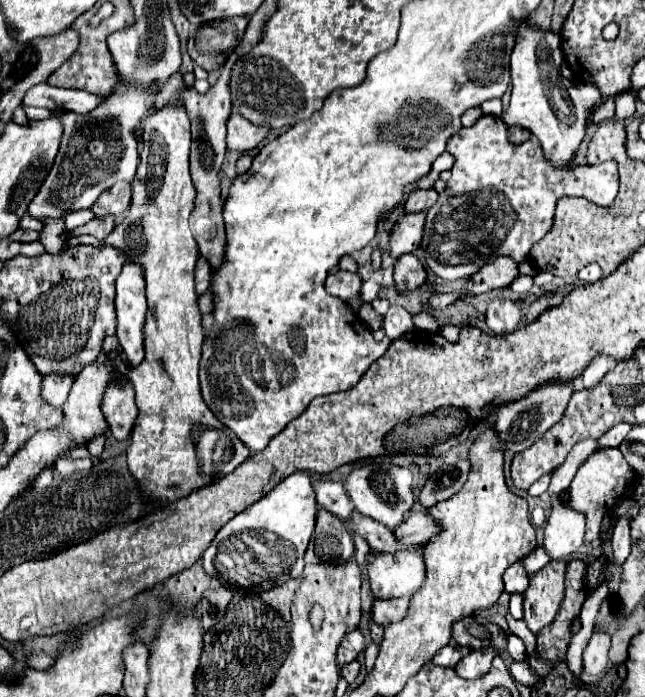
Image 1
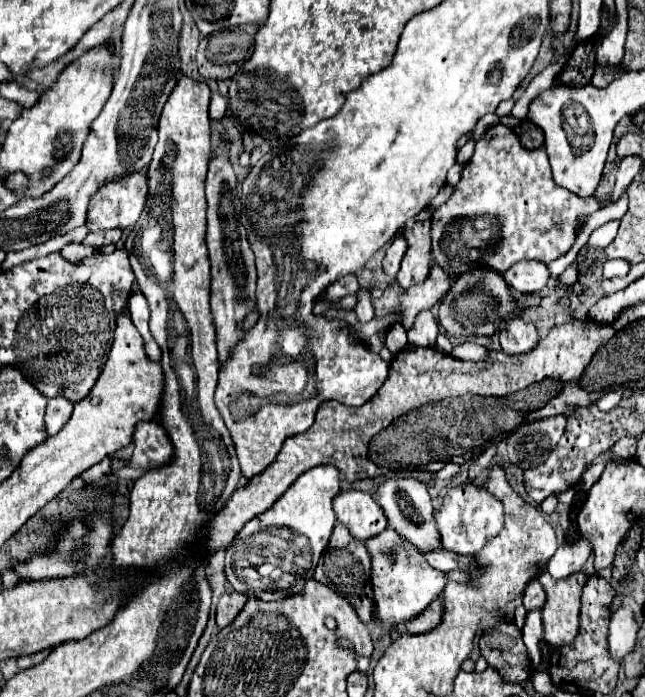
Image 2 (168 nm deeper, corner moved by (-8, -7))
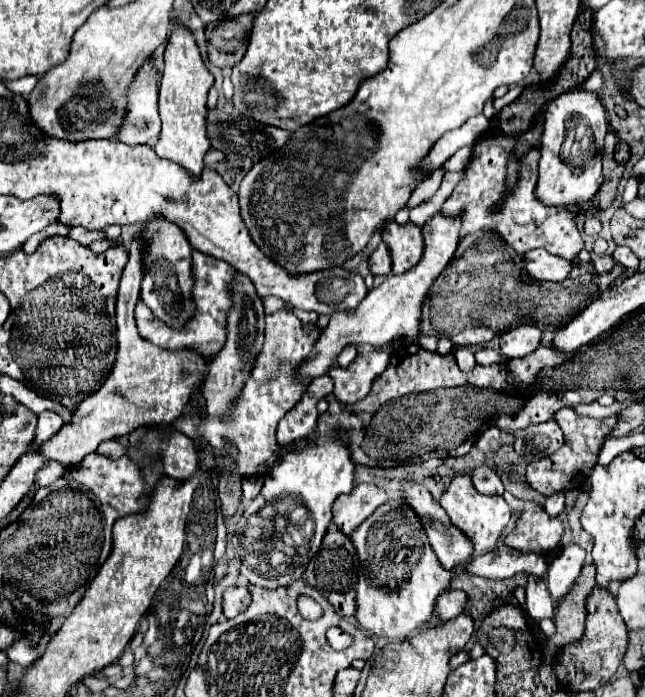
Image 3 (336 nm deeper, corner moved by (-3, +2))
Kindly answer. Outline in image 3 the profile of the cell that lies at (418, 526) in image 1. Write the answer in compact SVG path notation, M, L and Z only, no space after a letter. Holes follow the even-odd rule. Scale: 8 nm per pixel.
M468 474L454 476L452 484L442 494L440 504L448 512L454 526L464 530L464 534L470 534L470 540L474 542L474 548L476 548L476 556L482 556L482 554L498 548L500 538L502 538L502 530L508 526L510 516L512 516L506 500L502 496L484 496L484 494L476 492L472 478Z

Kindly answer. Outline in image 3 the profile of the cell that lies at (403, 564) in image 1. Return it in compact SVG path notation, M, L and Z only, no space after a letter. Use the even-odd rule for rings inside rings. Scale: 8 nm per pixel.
M404 498L388 500L350 538L360 560L354 614L360 628L388 640L404 640L418 628L424 628L434 616L438 596L450 588L452 574L438 562L410 504Z

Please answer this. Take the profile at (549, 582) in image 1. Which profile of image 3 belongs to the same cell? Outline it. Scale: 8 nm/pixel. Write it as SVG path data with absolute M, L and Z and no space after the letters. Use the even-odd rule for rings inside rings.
M584 566L582 578L574 584L574 590L562 600L562 606L558 606L554 622L556 622L556 634L546 640L546 656L544 662L552 660L554 648L562 648L566 644L578 642L584 634L584 622L586 622L586 598L596 586L596 568Z

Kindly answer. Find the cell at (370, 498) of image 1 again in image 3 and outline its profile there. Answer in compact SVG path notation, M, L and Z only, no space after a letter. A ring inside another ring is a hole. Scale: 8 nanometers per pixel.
M406 480L406 482L404 482L404 492L406 492L406 496L408 496L408 504L410 504L410 506L418 512L418 516L422 518L422 526L424 526L424 530L426 530L426 534L428 534L428 540L430 540L430 544L432 544L438 560L442 562L442 566L444 566L446 570L452 570L452 568L458 568L458 566L466 564L466 562L474 556L474 544L472 544L472 540L450 522L446 510L430 496L430 492L428 492L420 482L410 482L410 480Z

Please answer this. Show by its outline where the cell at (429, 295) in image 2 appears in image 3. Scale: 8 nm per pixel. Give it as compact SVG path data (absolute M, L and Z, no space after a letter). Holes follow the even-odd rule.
M436 212L422 226L424 254L420 262L406 274L388 276L384 284L372 288L366 296L366 302L362 302L362 306L358 306L354 314L332 314L330 324L320 332L320 338L316 340L310 356L304 360L298 374L304 380L328 374L330 368L336 364L338 354L350 344L358 346L366 342L372 346L384 346L390 344L394 338L418 338L418 314L422 312L422 298L426 298L426 290L432 286L434 278L438 278L438 274L452 260L460 240L460 224L460 218Z

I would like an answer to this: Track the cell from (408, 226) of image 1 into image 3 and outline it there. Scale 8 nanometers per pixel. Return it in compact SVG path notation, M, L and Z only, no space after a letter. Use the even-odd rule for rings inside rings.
M378 244L378 248L370 254L370 260L368 260L368 270L370 270L370 274L374 274L374 276L378 276L378 274L382 274L382 276L392 274L390 252L386 250L386 246Z

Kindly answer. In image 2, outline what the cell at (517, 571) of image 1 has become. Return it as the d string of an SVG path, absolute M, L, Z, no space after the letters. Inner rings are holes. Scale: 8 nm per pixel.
M531 579L523 593L523 607L531 611L531 609L541 609L543 603L545 603L545 591L537 579Z

